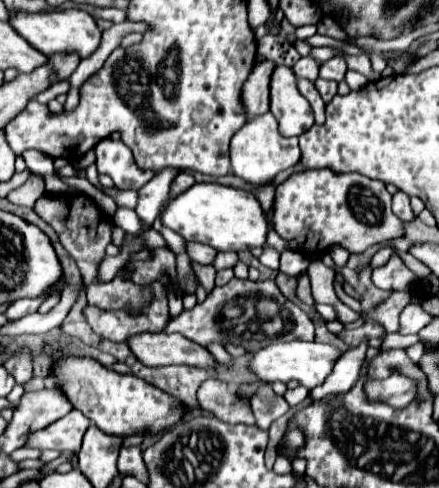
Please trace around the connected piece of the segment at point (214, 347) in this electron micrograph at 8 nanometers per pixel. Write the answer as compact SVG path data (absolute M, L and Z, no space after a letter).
M211 343L207 345L206 348L218 362L222 362L224 364L232 364L232 357L230 356L230 354L228 354L228 352L226 352L224 347L220 343Z

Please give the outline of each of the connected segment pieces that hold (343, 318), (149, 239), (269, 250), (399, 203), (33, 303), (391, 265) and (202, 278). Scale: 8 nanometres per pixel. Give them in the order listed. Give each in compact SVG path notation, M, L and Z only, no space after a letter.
M334 300L334 310L336 310L336 318L338 318L338 322L342 322L342 324L346 324L346 322L352 322L352 320L356 320L356 318L360 318L360 314L356 314L354 310L350 310L348 306L344 306L340 300Z
M150 229L148 232L143 234L142 239L144 240L147 249L166 247L166 243L161 234L156 232L154 229Z
M264 244L264 246L262 246L262 254L258 256L258 260L260 260L260 264L264 264L264 266L268 266L268 268L278 270L278 264L280 264L280 252L276 252L272 246Z
M396 192L396 194L394 194L392 210L394 210L394 214L396 214L402 222L412 222L412 220L416 220L416 214L414 214L412 208L410 208L410 198L408 198L406 194L402 194L402 192Z
M46 292L42 294L42 296L38 296L38 298L22 298L22 300L16 300L14 302L14 306L10 306L10 310L6 310L6 318L14 318L14 320L18 320L18 318L22 318L22 316L26 316L26 314L32 314L32 312L36 312L38 308L40 308L40 304L46 300Z
M396 254L388 260L388 264L372 270L372 284L382 290L410 292L414 288L416 280L418 280L416 274L410 272L406 268L406 264L400 260L400 256L396 256Z
M194 261L192 262L192 268L196 273L202 286L205 288L207 294L215 287L215 277L217 270L212 265L200 265Z

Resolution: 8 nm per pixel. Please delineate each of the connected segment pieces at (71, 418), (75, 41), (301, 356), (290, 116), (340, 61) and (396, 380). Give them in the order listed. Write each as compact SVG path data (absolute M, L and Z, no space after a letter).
M70 410L64 418L50 424L46 430L34 432L28 438L26 446L38 448L38 450L54 448L60 452L78 452L82 444L82 436L88 426L90 426L90 420L82 412Z
M70 8L70 10L52 10L52 12L10 12L10 26L26 38L26 42L38 48L42 54L56 54L56 52L78 52L80 58L90 56L100 44L100 28L96 26L94 18L86 10Z
M272 342L270 346L258 348L252 354L252 360L248 362L248 370L262 382L272 384L276 380L288 384L290 380L298 380L308 390L320 386L324 378L332 372L336 360L340 358L340 350L330 344L318 344L318 342Z
M278 66L272 74L270 112L278 120L282 136L300 136L314 124L310 104L298 92L296 76L288 66Z
M332 58L320 66L320 78L342 82L346 70L348 70L348 66L346 66L344 58Z
M392 372L386 380L372 380L366 384L368 398L382 398L394 408L408 406L408 402L414 398L414 390L416 382L398 372Z

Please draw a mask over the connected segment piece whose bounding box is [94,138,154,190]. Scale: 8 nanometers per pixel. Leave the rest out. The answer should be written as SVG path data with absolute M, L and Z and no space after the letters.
M106 138L96 148L96 168L98 174L108 174L114 180L116 190L140 190L154 174L138 170L132 160L130 148L122 140Z

